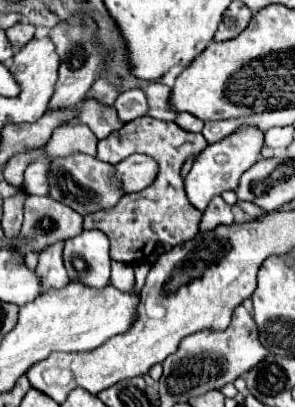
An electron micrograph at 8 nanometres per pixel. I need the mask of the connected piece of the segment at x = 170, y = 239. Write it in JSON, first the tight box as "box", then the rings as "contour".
{"box":[84,116,208,264],"contour":[[[142,116],[138,120],[128,122],[122,130],[110,134],[108,138],[98,142],[96,158],[100,160],[124,160],[126,156],[140,152],[148,154],[160,164],[156,180],[136,194],[126,194],[118,200],[118,204],[110,210],[98,210],[94,214],[84,216],[86,230],[102,230],[110,238],[110,256],[112,260],[132,264],[146,260],[158,244],[176,246],[194,238],[200,230],[202,212],[194,210],[186,198],[180,168],[188,158],[198,156],[208,146],[202,134],[186,132],[176,122],[162,122],[150,116]]]}

